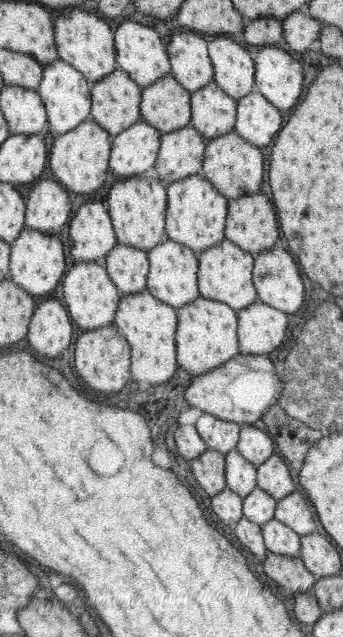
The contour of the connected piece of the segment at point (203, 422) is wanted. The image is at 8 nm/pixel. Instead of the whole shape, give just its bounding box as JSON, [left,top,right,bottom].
[195,412,243,455]

